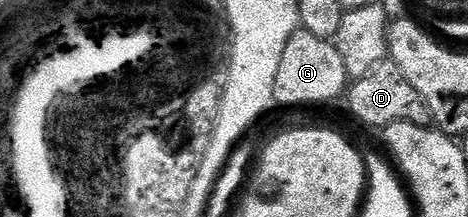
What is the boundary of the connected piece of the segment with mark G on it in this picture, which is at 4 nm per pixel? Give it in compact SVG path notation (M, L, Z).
M297 30L289 37L289 45L285 45L285 53L281 53L281 66L275 78L275 103L284 103L287 107L299 107L302 103L327 103L344 94L349 87L349 76L345 69L345 61L341 57L338 46L330 39L313 37L313 33Z

